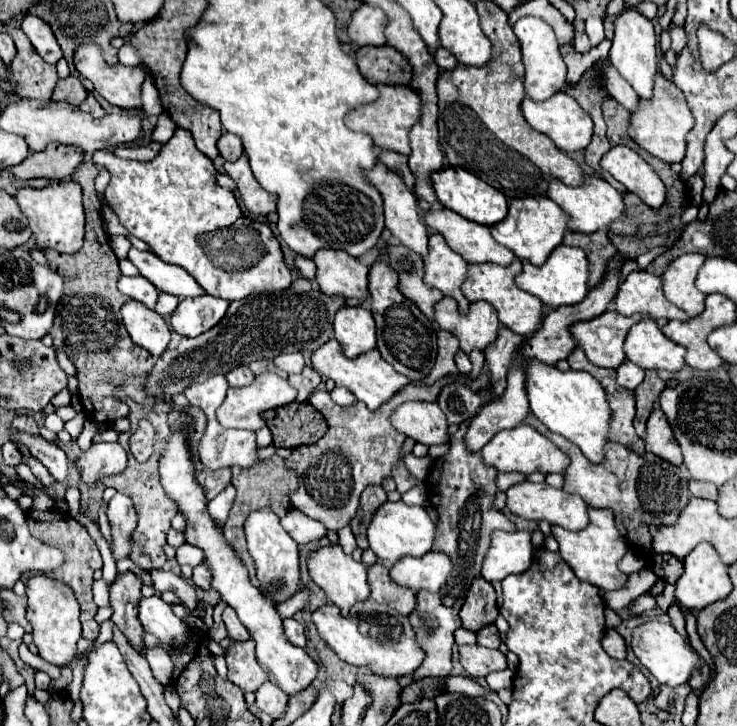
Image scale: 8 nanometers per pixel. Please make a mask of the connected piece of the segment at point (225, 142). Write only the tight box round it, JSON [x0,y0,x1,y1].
[218,132,244,162]

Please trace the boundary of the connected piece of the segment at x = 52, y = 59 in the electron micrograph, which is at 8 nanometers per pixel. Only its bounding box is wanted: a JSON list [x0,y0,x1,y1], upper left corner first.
[22,14,62,64]

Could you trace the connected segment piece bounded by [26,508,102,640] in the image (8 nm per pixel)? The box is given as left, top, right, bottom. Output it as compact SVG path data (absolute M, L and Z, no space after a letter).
M32 508L26 514L26 522L30 526L32 536L36 536L36 538L40 538L44 542L54 542L54 546L58 546L64 552L64 556L66 556L64 566L58 568L56 572L51 571L45 574L52 576L54 580L62 580L64 584L68 584L74 590L74 594L78 598L78 604L80 604L82 636L88 638L88 640L96 640L100 626L94 620L94 614L96 614L98 606L92 600L92 574L102 568L102 558L100 558L100 552L98 552L96 542L88 534L86 526L80 524L80 522L76 522L74 518L70 518L66 512L58 512L58 510L36 510L36 508Z

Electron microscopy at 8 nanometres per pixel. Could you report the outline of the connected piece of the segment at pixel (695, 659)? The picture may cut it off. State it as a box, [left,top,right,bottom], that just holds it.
[632,620,704,688]

